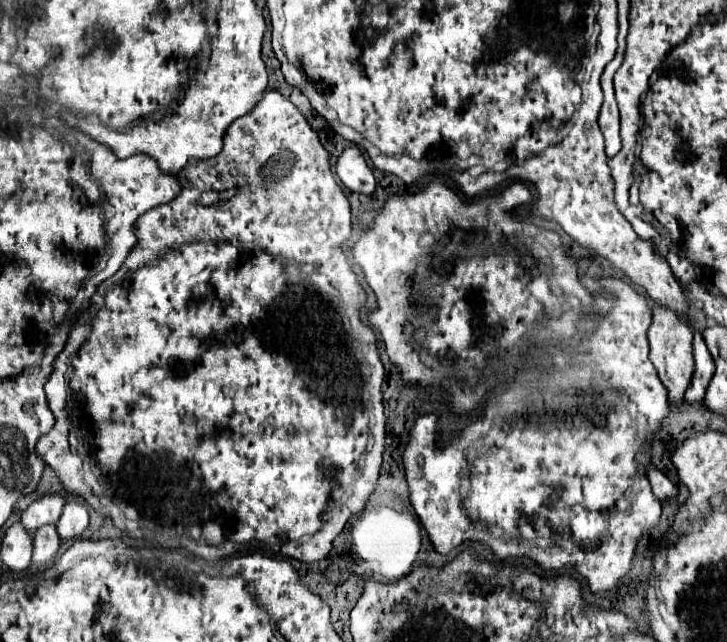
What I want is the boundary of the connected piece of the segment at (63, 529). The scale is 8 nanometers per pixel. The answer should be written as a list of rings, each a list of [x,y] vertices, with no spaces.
[[[68,501],[64,505],[64,511],[62,511],[60,521],[56,523],[56,531],[58,531],[60,539],[80,537],[86,527],[88,527],[86,505],[80,503],[80,501]]]

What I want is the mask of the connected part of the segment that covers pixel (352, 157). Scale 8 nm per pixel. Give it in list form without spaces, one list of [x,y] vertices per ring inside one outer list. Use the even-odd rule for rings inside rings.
[[[348,147],[344,149],[344,153],[338,159],[336,165],[336,173],[340,177],[340,181],[356,191],[356,193],[364,193],[370,195],[376,189],[376,179],[372,169],[366,165],[366,159],[362,155],[362,151],[358,147]]]

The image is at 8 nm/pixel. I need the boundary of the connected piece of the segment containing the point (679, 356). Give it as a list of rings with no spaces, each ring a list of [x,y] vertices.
[[[654,305],[654,321],[650,325],[648,331],[648,339],[650,339],[650,361],[658,371],[660,381],[664,383],[664,387],[668,389],[668,401],[672,405],[680,405],[684,401],[684,393],[692,381],[692,373],[694,373],[694,357],[692,357],[692,329],[678,321],[676,315],[672,311],[668,311],[666,307]]]

